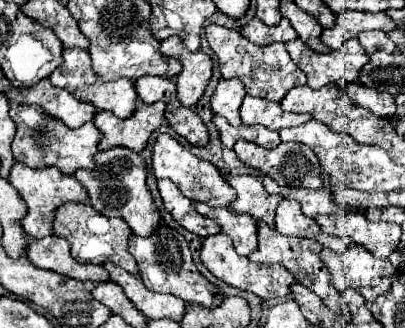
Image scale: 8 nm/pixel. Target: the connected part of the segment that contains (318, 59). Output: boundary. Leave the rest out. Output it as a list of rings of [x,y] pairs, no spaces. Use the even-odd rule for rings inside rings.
[[[301,39],[289,41],[287,51],[293,63],[307,75],[307,85],[313,89],[337,81],[355,81],[361,67],[369,61],[357,39],[349,39],[339,51],[331,51],[327,55],[315,53],[301,43]]]

